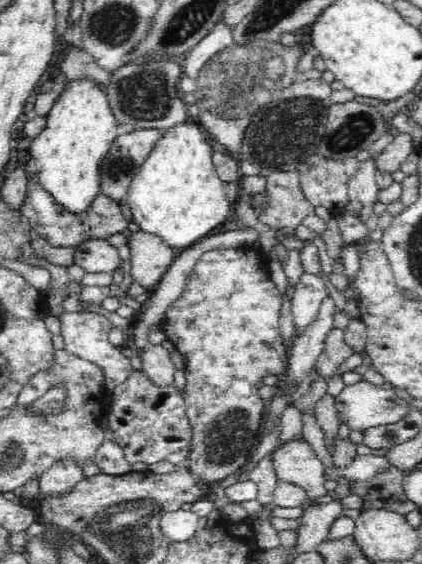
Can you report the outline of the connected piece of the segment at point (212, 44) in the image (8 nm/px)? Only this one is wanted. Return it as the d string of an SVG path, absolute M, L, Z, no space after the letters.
M220 19L185 56L185 75L196 79L200 69L226 47L233 45L233 30Z

